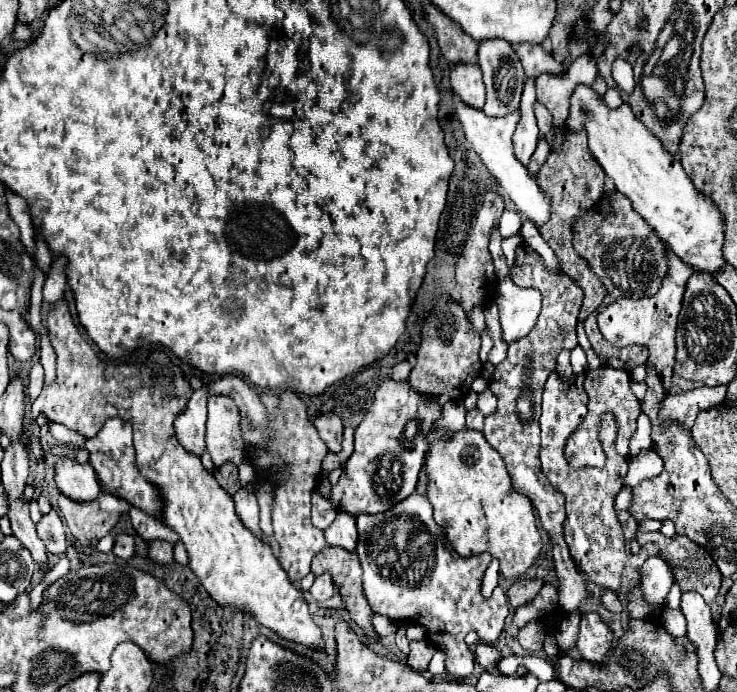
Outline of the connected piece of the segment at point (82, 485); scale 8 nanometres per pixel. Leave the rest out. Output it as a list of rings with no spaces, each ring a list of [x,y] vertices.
[[[58,457],[54,463],[54,481],[62,495],[74,501],[90,501],[100,495],[90,463],[78,463],[74,457]]]

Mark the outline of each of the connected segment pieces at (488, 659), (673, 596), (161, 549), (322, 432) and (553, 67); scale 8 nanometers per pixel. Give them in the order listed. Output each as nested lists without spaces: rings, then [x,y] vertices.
[[[478,643],[478,645],[476,645],[476,661],[478,661],[490,675],[498,675],[496,667],[498,667],[498,661],[500,661],[500,653],[498,653],[492,645]]]
[[[674,581],[672,587],[670,587],[670,591],[668,591],[668,595],[666,595],[666,607],[678,609],[678,607],[680,607],[680,595],[682,595],[682,591],[680,591],[678,583]]]
[[[153,540],[149,543],[148,557],[158,565],[172,565],[175,562],[174,545],[163,540]]]
[[[322,413],[314,419],[314,427],[318,429],[318,435],[326,443],[326,447],[332,453],[338,453],[342,443],[342,429],[344,429],[340,417],[334,413]]]
[[[522,43],[518,47],[514,47],[526,77],[538,77],[542,73],[550,73],[550,75],[560,75],[564,73],[562,63],[558,63],[550,51],[546,51],[542,45],[536,43]]]

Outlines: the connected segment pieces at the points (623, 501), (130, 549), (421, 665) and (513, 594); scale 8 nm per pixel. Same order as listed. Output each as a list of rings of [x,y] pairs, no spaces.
[[[620,489],[618,491],[618,495],[616,495],[616,513],[620,513],[620,511],[626,511],[628,507],[630,507],[630,503],[632,503],[632,493],[630,493],[630,489]]]
[[[118,535],[114,543],[114,555],[120,559],[130,559],[134,555],[134,537],[132,535]]]
[[[412,641],[410,643],[410,657],[408,657],[408,665],[416,671],[422,671],[428,667],[430,659],[434,655],[434,645],[428,641]]]
[[[520,579],[520,581],[516,581],[516,583],[508,589],[508,593],[506,593],[508,605],[516,611],[518,607],[522,607],[522,605],[526,605],[530,599],[534,599],[534,597],[538,595],[540,587],[542,587],[542,581],[540,581],[540,579]]]

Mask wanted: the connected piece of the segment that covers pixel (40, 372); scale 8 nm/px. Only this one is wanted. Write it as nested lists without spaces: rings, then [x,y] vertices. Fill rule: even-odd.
[[[36,363],[32,369],[30,369],[30,375],[28,375],[28,383],[26,383],[26,397],[28,399],[36,399],[40,395],[44,387],[44,369],[40,363]]]

